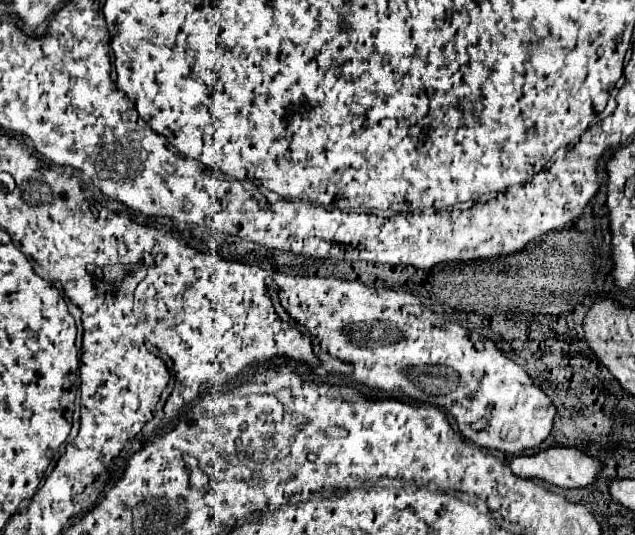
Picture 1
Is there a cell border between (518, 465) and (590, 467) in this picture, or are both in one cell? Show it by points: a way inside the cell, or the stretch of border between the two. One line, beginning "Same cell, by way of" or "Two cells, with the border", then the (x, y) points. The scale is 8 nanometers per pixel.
Same cell, by way of (519, 462), (529, 467)

